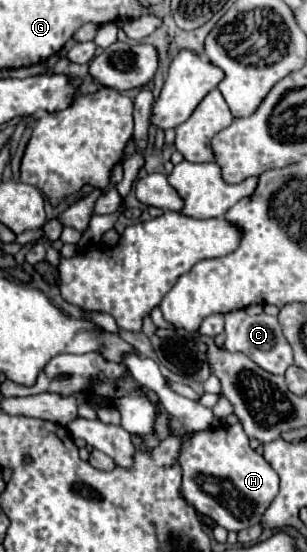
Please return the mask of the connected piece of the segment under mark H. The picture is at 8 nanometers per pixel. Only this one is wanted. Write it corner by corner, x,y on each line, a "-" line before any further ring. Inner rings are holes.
241,423
195,433
195,437
185,441
179,463
183,467
183,497
199,513
211,517
227,531
241,531
261,523
263,513
279,491
277,473
257,451
249,447
249,437
245,435
-
221,481
223,485
219,485
-
225,481
227,503
223,503

